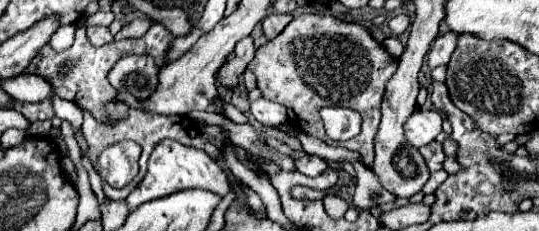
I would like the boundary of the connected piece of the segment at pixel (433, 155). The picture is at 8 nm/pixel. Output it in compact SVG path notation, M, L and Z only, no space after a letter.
M436 140L430 142L430 144L426 144L426 146L422 146L422 148L420 148L420 154L424 156L426 166L430 168L430 172L440 170L440 168L442 168L442 162L444 162L444 158L446 158L446 154L444 154L444 150L442 150L442 144L436 142Z

